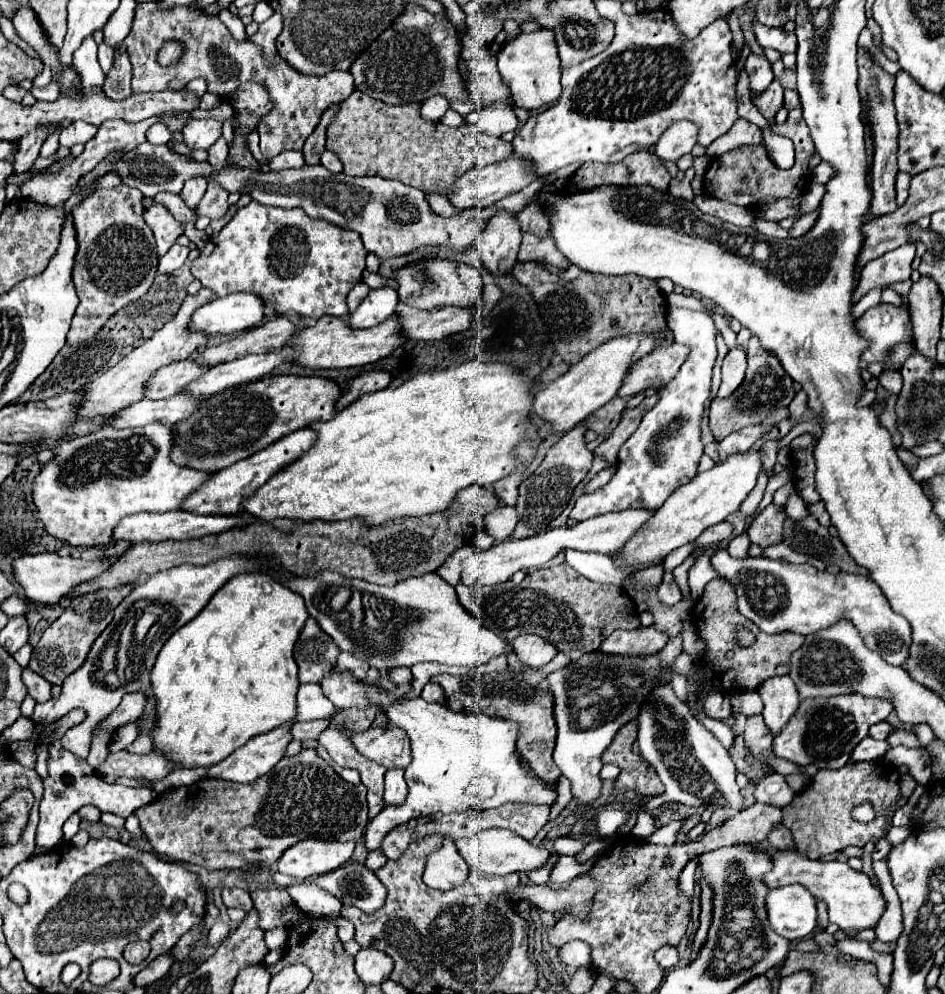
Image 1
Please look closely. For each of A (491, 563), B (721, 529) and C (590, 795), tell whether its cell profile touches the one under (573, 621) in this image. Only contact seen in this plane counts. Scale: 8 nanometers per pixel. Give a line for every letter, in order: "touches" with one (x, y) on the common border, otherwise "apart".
A: touches (492, 584)
B: apart
C: touches (590, 652)

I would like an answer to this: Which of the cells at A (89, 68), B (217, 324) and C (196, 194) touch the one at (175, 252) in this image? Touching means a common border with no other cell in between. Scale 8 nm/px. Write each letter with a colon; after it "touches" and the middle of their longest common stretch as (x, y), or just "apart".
A: apart
B: apart
C: apart

